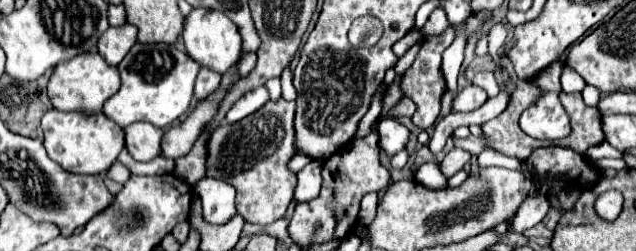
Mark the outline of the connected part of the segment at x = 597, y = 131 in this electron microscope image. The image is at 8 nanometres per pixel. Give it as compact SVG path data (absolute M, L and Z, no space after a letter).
M561 92L559 98L561 98L561 104L571 118L571 134L561 140L561 146L583 154L589 146L601 144L605 140L605 134L601 128L599 108L587 106L583 102L581 92L575 92L575 94Z

